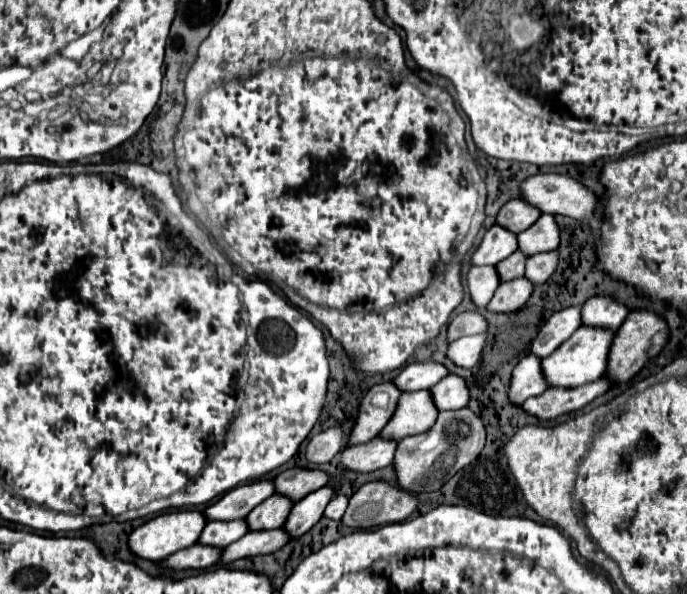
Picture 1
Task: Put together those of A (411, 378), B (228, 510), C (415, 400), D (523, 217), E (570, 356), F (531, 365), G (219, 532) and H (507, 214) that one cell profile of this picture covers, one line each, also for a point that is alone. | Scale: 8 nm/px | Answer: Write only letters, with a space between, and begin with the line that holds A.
A
B
C
D H
E
F
G

